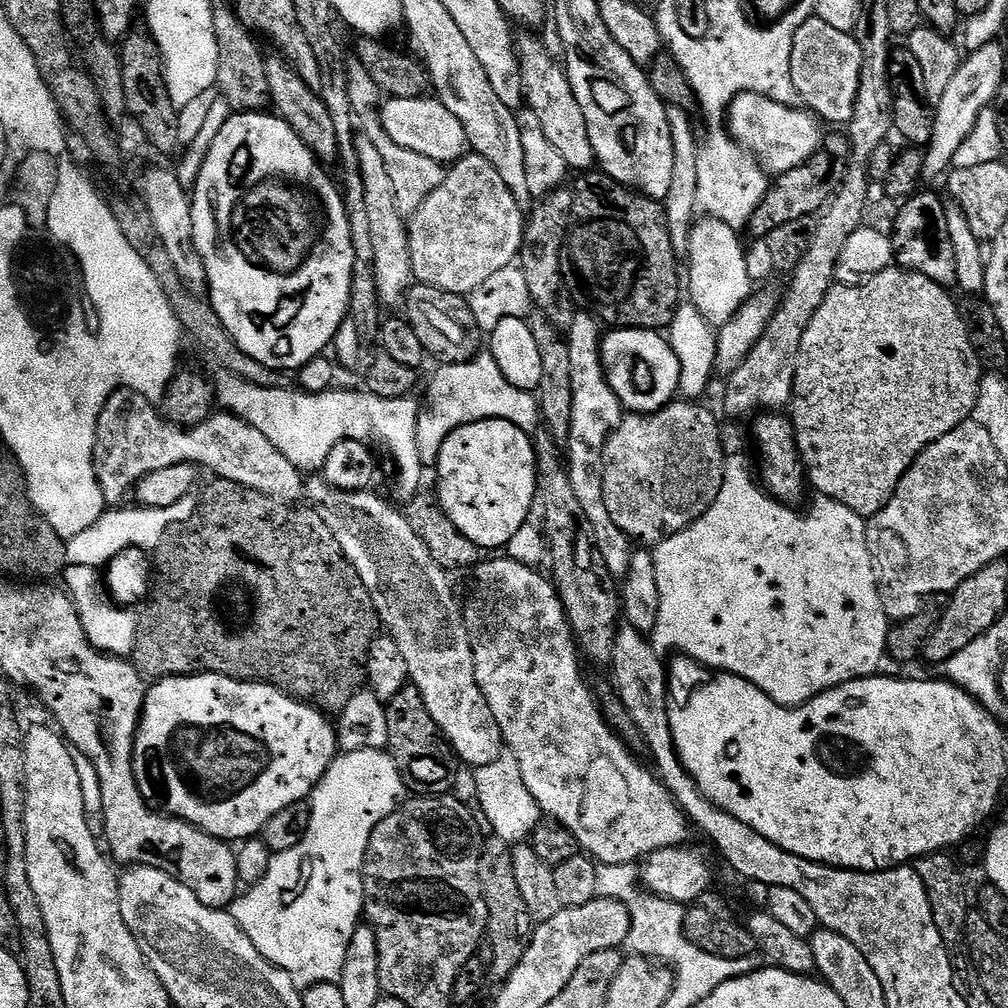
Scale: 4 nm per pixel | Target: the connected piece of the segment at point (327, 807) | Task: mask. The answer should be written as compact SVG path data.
M362 749L356 753L340 752L332 765L326 770L326 774L317 782L316 788L312 791L310 797L310 815L308 817L308 828L304 832L304 836L298 842L298 846L294 846L285 852L277 852L272 857L268 872L258 881L251 885L245 894L237 895L236 899L230 905L230 911L234 922L238 922L240 929L246 934L246 938L250 938L258 951L272 963L275 967L288 972L288 976L292 980L297 989L305 990L315 986L315 984L332 983L339 981L344 963L346 962L346 950L350 946L350 938L354 934L354 930L361 923L362 913L364 911L364 855L368 849L370 842L370 834L374 830L374 826L378 826L378 822L382 822L389 814L395 812L405 799L406 789L404 787L404 777L401 776L398 766L392 761L391 755L387 751L381 749Z

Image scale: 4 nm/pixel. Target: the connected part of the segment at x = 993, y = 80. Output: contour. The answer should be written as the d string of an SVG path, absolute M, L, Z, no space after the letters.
M993 42L978 51L969 53L960 64L960 68L954 74L940 102L934 106L934 131L928 145L925 145L925 154L922 154L923 174L921 179L932 182L940 179L953 167L954 156L968 134L972 132L977 123L978 116L985 108L991 107L997 94L1004 87L1006 80L1006 58L1003 50Z

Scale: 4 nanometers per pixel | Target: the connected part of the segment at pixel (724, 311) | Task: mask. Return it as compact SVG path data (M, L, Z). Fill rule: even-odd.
M700 218L693 223L689 234L686 255L686 292L690 303L713 326L724 325L738 314L754 292L754 283L747 269L746 248L740 245L737 229L730 228L721 220Z

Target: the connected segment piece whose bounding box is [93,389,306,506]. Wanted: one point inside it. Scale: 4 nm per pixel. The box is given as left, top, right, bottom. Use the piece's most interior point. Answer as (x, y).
(132, 439)

